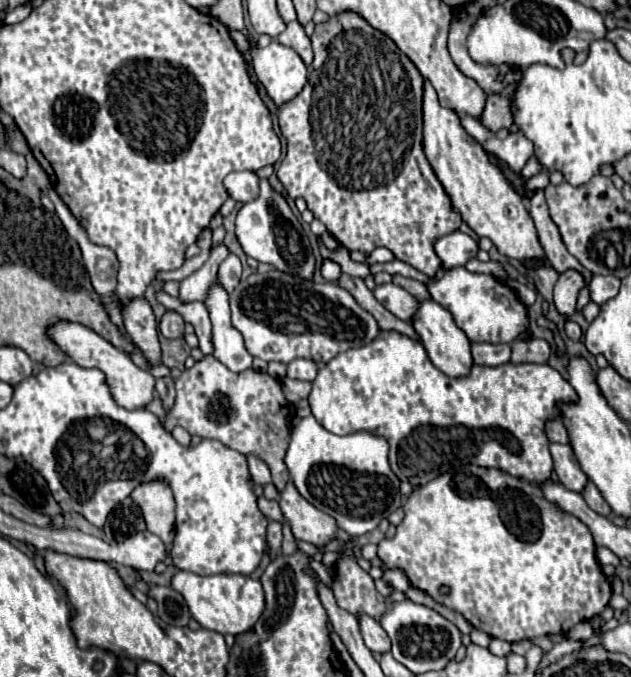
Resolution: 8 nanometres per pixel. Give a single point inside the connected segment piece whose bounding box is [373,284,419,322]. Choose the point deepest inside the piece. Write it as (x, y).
(394, 298)

